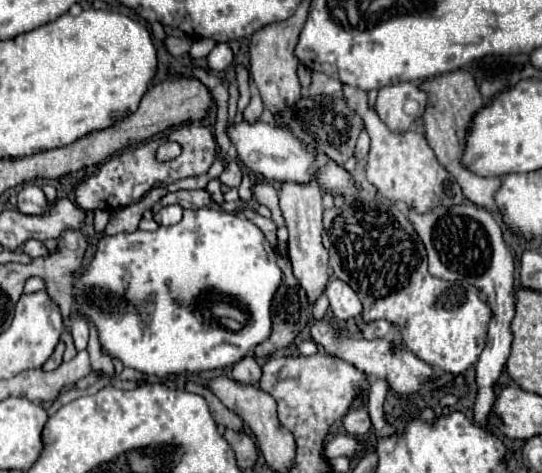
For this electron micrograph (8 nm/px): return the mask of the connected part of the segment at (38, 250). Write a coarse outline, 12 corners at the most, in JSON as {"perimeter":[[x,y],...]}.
{"perimeter":[[30,239],[22,253],[36,259],[48,251],[40,241]]}

